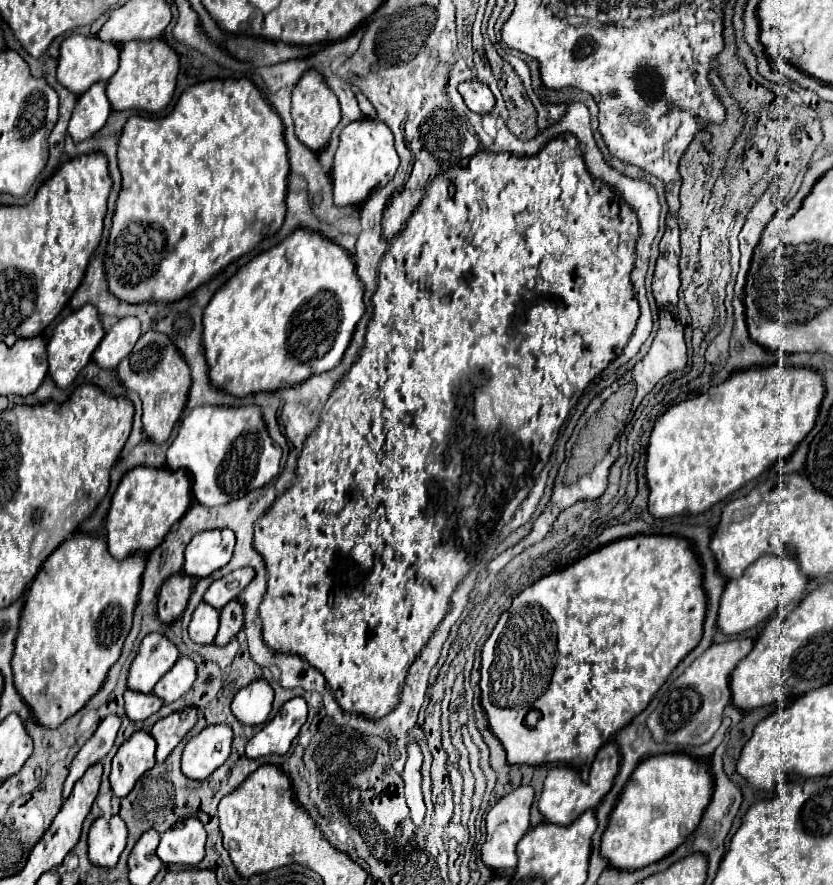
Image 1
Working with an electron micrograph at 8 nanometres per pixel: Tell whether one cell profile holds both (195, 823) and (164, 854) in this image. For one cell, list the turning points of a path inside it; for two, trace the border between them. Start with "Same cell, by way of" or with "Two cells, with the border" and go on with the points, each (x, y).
Same cell, by way of (193, 825), (165, 841)

